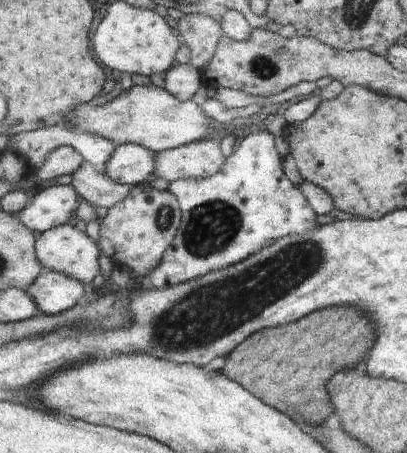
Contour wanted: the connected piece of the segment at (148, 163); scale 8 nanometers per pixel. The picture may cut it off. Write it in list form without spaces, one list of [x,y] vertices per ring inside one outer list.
[[[125,144],[117,147],[112,158],[100,169],[120,184],[136,186],[148,183],[156,167],[157,153],[142,145]]]

